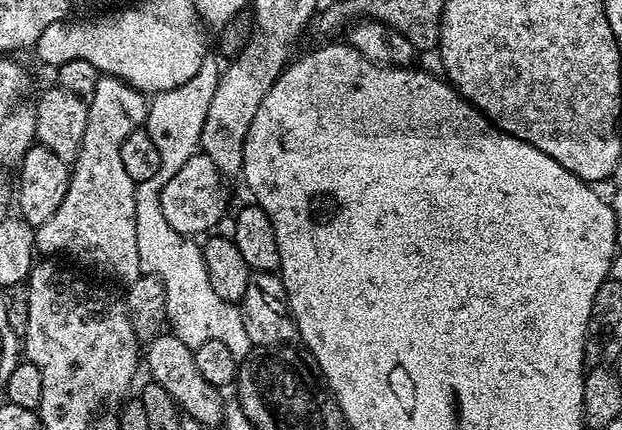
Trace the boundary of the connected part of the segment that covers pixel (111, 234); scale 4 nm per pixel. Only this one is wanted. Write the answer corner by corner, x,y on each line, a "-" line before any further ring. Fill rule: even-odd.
99,75
98,81
96,82
96,90
88,100
88,130
84,130
84,142
80,146
80,154
74,159
70,170
68,194
64,194
64,202
60,202
60,210
56,210
56,214
52,214
52,218
48,218
48,222
41,224
34,233
35,249
43,257
62,258
58,256
71,256
76,263
83,264
86,268
95,268
96,271
103,272
104,275
111,276
114,280
119,280
122,286
128,286
132,282
136,282
138,277
143,275
140,250
136,246
136,194
134,193
136,185
132,178
128,178
128,174
124,170
124,161
120,158
120,146
124,146
124,138
128,138
128,134
139,131
145,125
147,107
147,97
134,89
131,84
115,76

